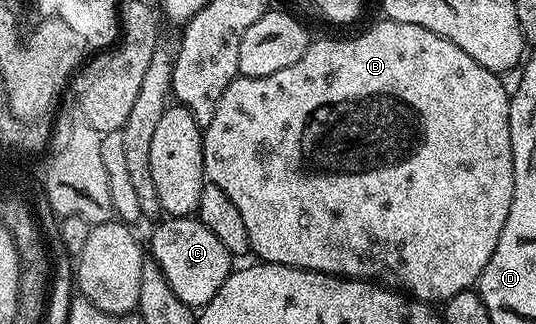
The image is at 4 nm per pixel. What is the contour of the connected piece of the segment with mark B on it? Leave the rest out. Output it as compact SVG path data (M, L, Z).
M383 18L382 23L367 29L363 35L358 35L355 39L318 39L315 38L307 47L304 57L288 69L280 69L280 73L272 73L268 77L248 77L243 75L232 81L228 89L224 89L224 97L216 105L216 113L212 121L202 132L202 152L204 153L204 173L209 183L220 185L224 193L228 193L228 198L232 200L232 205L236 205L236 210L240 212L240 217L244 221L244 226L248 229L248 241L250 250L263 263L279 263L285 267L295 267L305 271L319 271L325 275L341 275L348 279L365 279L373 281L379 285L385 285L391 289L397 289L413 298L420 299L424 303L431 305L445 304L447 299L456 297L456 293L471 290L477 284L480 273L484 273L484 265L488 265L488 257L496 249L496 241L500 241L500 229L504 229L504 221L508 221L508 209L512 205L512 189L514 188L514 162L512 161L512 141L510 140L510 95L504 91L504 85L495 72L484 69L460 45L452 45L444 37L424 29L420 25L408 25L395 19Z

